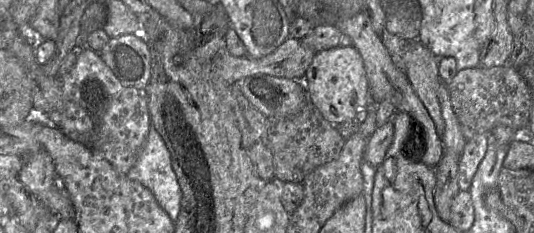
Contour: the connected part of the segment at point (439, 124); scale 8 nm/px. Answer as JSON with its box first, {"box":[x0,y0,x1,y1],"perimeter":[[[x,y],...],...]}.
{"box":[404,40,444,142],"perimeter":[[[418,40],[410,41],[404,54],[404,71],[429,113],[442,142],[444,122],[438,89],[443,82],[438,72],[438,61],[439,59]]]}

